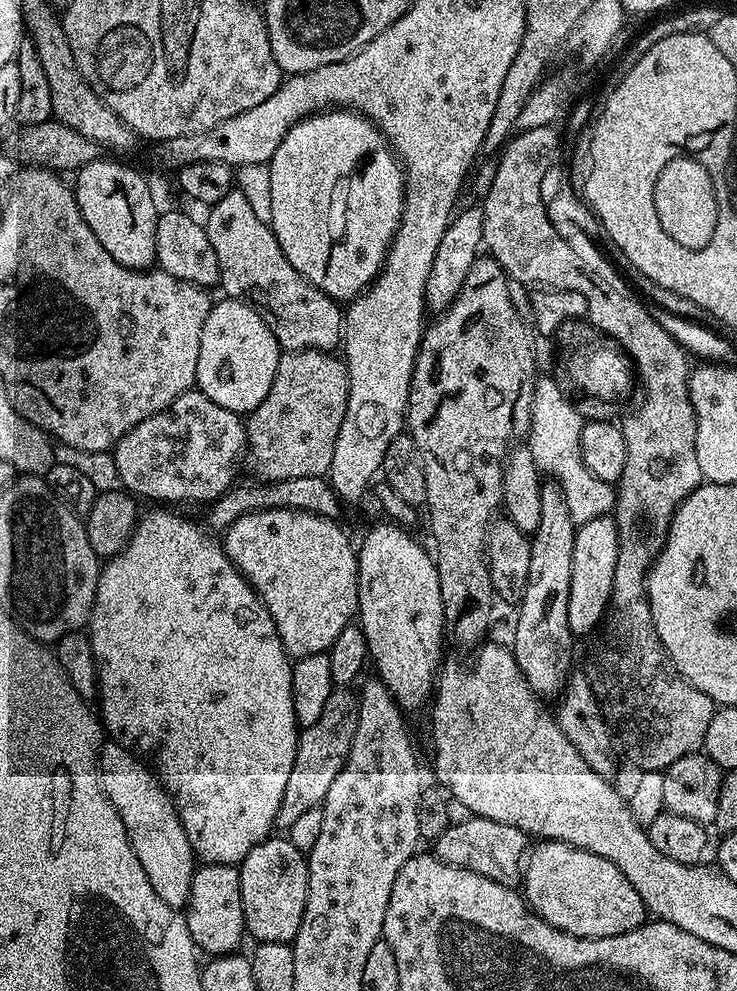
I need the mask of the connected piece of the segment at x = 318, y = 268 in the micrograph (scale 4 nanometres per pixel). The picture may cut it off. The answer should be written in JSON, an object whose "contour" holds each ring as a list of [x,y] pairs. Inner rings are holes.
{"contour":[[[329,110],[326,112],[317,112],[314,116],[308,116],[300,120],[282,138],[278,150],[274,150],[271,160],[267,163],[270,170],[270,225],[272,232],[278,238],[278,246],[282,246],[282,254],[318,290],[322,290],[329,298],[337,302],[351,302],[356,299],[360,293],[365,292],[376,275],[380,273],[380,268],[384,265],[384,259],[388,257],[388,248],[392,244],[397,232],[400,231],[400,219],[404,209],[404,190],[406,187],[406,173],[399,160],[396,159],[396,153],[392,151],[384,135],[376,129],[372,121],[367,120],[365,116],[351,110]]]}

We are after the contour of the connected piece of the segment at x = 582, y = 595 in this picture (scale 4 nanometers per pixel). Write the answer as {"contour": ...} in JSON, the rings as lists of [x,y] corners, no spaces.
{"contour":[[[609,514],[592,518],[590,522],[577,527],[574,538],[574,554],[570,566],[570,630],[573,637],[580,638],[587,632],[601,627],[604,613],[612,597],[614,566],[618,566],[618,530],[616,517]]]}

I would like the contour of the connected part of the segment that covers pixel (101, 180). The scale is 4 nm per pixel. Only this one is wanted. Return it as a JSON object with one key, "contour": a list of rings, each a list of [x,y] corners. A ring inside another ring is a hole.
{"contour":[[[97,158],[75,173],[74,191],[78,210],[106,254],[127,268],[148,270],[156,264],[156,218],[158,207],[152,188],[140,172],[116,160]]]}

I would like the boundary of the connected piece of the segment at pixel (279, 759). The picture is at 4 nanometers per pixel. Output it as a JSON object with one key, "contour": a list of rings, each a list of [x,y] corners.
{"contour":[[[148,512],[139,517],[136,522],[136,529],[132,531],[132,537],[129,538],[128,544],[122,551],[114,557],[103,561],[100,577],[98,578],[98,590],[94,598],[94,606],[92,607],[92,618],[90,621],[90,639],[92,641],[92,653],[96,659],[96,678],[98,681],[98,701],[100,700],[100,708],[98,707],[98,716],[102,721],[102,728],[105,733],[108,732],[113,741],[121,744],[123,748],[133,752],[135,756],[139,756],[149,768],[155,772],[156,777],[160,779],[160,785],[168,791],[172,801],[176,803],[176,811],[180,813],[180,820],[184,823],[186,830],[186,838],[192,847],[192,855],[196,857],[201,865],[206,864],[231,864],[239,865],[241,860],[246,858],[246,854],[250,854],[250,850],[254,850],[254,846],[258,846],[262,841],[269,839],[273,835],[276,828],[276,815],[280,809],[282,802],[282,794],[286,794],[286,782],[290,782],[290,770],[294,770],[294,758],[296,757],[296,742],[298,739],[298,725],[294,718],[294,698],[292,697],[292,664],[288,651],[282,646],[280,635],[276,632],[274,626],[274,618],[270,618],[270,614],[266,610],[266,606],[260,601],[260,595],[254,591],[252,585],[248,583],[248,579],[236,569],[234,562],[224,552],[223,543],[219,539],[216,540],[212,536],[213,533],[207,527],[195,524],[192,520],[187,520],[184,516],[175,516],[172,512]]]}

